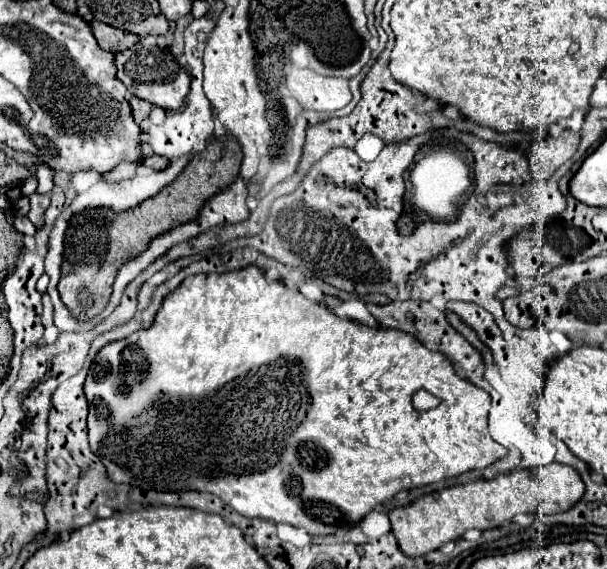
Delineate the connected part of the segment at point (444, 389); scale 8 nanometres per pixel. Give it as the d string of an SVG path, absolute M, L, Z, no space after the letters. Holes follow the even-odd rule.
M239 269L239 271L233 271L233 273L199 273L199 275L193 275L193 277L187 277L165 301L163 301L163 307L159 309L157 317L155 317L155 323L149 327L149 329L141 329L139 333L131 335L129 339L123 339L123 341L115 341L115 343L109 343L107 347L101 349L101 353L97 355L91 371L89 371L89 377L85 381L85 395L87 395L87 401L89 401L89 443L91 443L91 451L99 457L99 461L105 465L105 471L107 475L111 477L111 481L115 483L129 483L129 485L137 485L141 489L153 489L153 491L207 491L207 493L213 493L217 497L221 497L231 509L235 509L239 515L247 517L247 519L253 519L253 517L259 517L259 519L267 519L267 521L273 521L273 523L289 523L293 527L301 527L305 529L309 535L333 535L337 529L351 529L355 527L367 513L371 513L377 505L389 501L395 493L399 493L401 489L413 489L413 487L423 487L423 485L431 485L431 483L437 483L441 479L451 479L451 477L457 477L461 473L467 473L467 471L473 471L473 469L485 469L489 467L491 463L503 459L507 455L507 451L497 445L489 431L487 431L487 415L489 415L489 407L491 407L491 397L479 389L479 387L473 387L473 383L469 381L463 381L453 365L449 361L445 361L445 357L441 357L441 353L437 351L429 351L427 347L423 347L417 339L413 339L411 335L407 333L401 333L401 331L395 331L395 329L381 329L381 327L365 327L365 325L359 325L355 321L349 321L349 319L341 319L337 317L335 313L331 313L327 307L323 305L317 305L317 303L311 303L307 297L303 297L299 291L291 291L289 287L285 287L281 281L275 281L275 283L269 283L265 281L265 275L259 271L259 269ZM417 389L427 389L431 395L435 397L441 397L441 403L433 409L427 409L427 411L417 411L411 403L411 395L417 391Z

